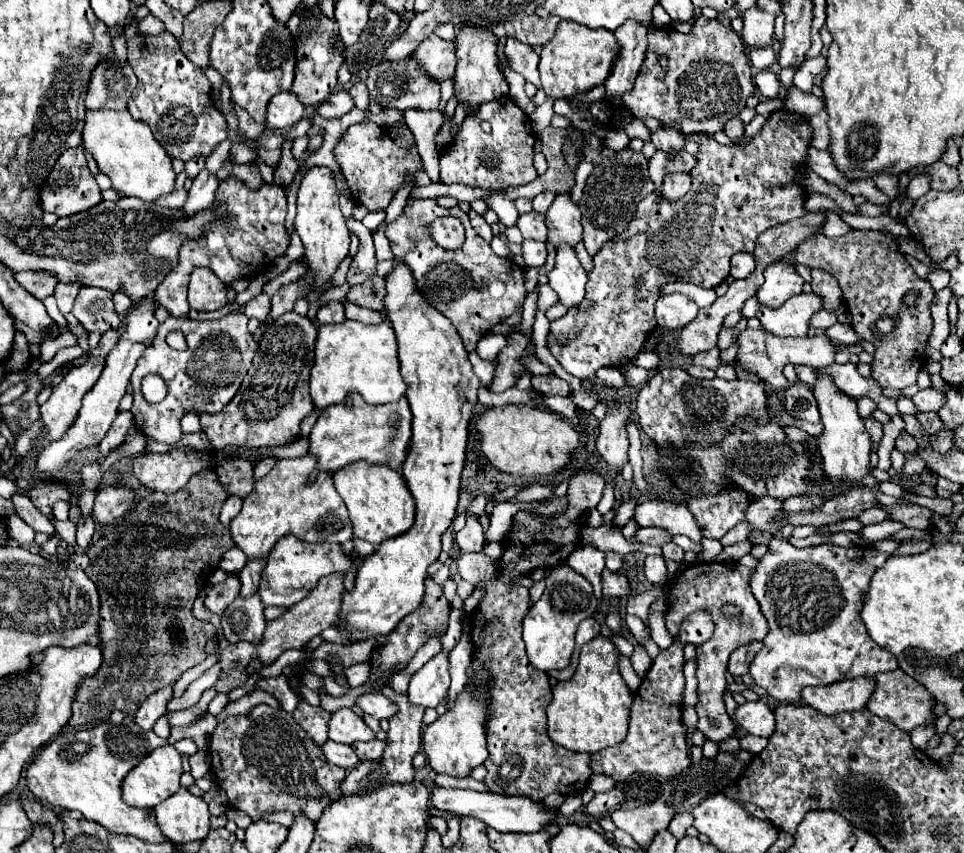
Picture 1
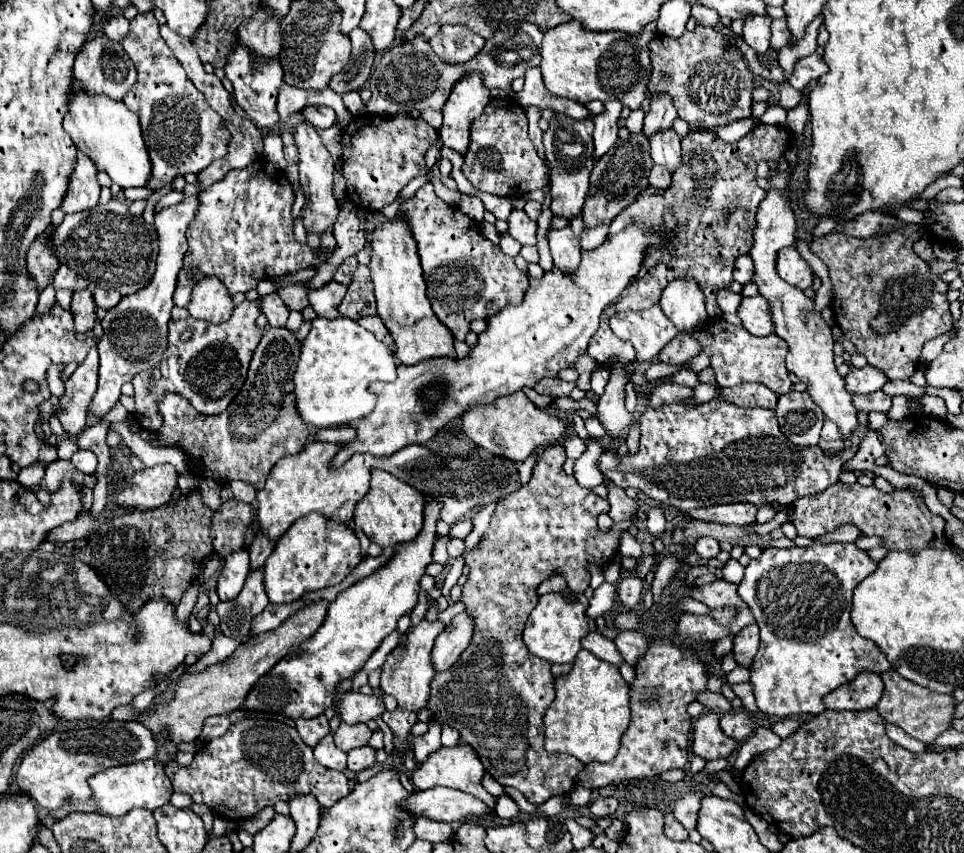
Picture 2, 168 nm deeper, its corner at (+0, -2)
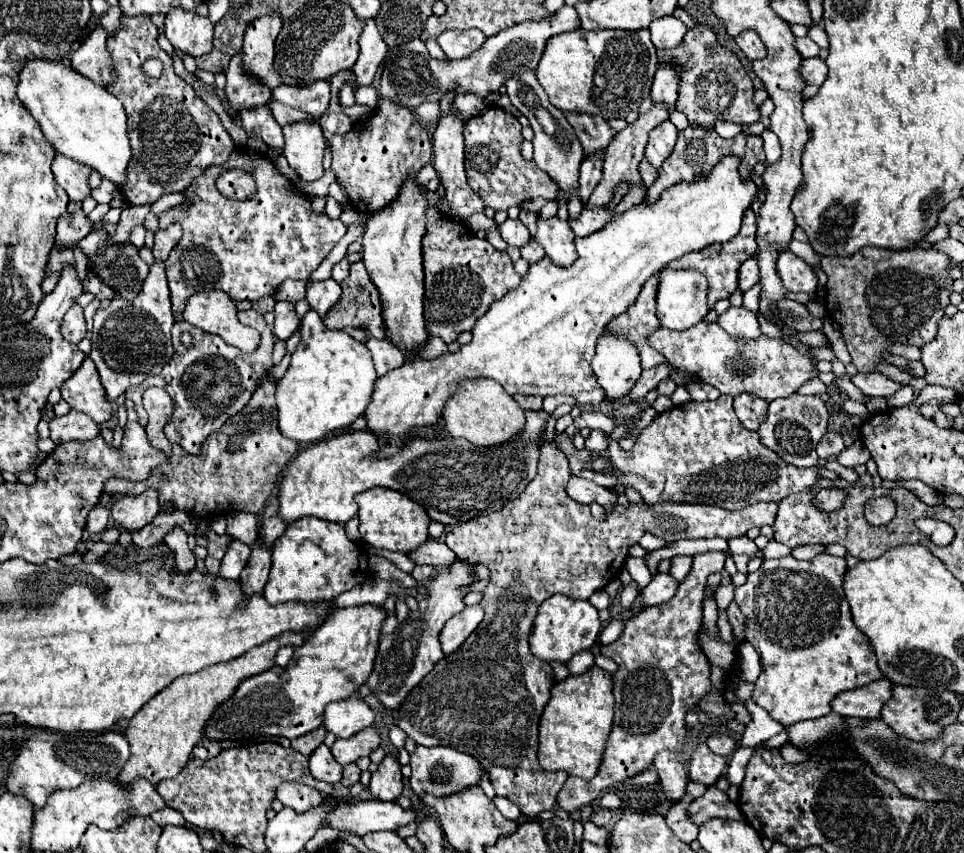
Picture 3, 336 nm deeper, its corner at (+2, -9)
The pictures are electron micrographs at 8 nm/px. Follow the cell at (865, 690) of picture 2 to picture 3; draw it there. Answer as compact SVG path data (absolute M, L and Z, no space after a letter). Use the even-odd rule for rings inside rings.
M879 678L863 688L839 694L831 706L839 716L857 716L857 718L879 718L883 704L891 698L893 682Z

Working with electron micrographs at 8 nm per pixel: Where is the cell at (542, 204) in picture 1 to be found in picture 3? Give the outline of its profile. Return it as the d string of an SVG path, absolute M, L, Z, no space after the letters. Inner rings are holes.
M521 208L519 220L527 226L527 230L529 230L531 234L535 234L535 230L537 230L537 214L535 214L535 212L529 212L527 208Z

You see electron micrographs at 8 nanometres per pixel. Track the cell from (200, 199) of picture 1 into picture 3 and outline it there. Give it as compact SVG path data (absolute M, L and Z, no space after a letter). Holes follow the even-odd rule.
M155 260L149 270L149 276L143 284L141 294L123 306L121 298L111 300L111 304L103 310L95 312L95 324L91 332L91 354L89 358L95 362L101 382L107 392L107 400L115 400L121 396L131 384L141 384L147 376L155 376L161 368L171 360L173 346L171 346L171 300L169 288L165 278L165 266Z

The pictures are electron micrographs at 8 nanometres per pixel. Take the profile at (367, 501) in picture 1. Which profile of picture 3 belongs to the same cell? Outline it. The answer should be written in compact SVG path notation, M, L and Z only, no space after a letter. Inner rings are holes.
M371 488L371 490L355 496L355 502L359 504L361 538L375 548L385 548L385 550L409 554L411 550L415 550L419 544L423 544L429 538L427 528L431 524L431 518L427 516L425 508L395 490Z

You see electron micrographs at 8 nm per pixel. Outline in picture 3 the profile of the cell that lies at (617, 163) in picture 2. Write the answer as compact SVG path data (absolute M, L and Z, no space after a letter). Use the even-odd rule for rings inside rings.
M655 104L649 112L641 114L633 124L629 124L625 130L621 130L615 140L609 144L609 148L605 150L605 162L603 162L603 178L599 182L599 186L595 188L595 192L591 194L589 202L587 202L587 208L605 208L611 198L613 198L613 188L625 180L629 184L641 184L641 176L637 172L637 166L639 166L639 160L643 158L643 150L645 150L645 144L647 144L647 134L657 126L661 124L663 120L669 118L669 112L667 112L667 106L665 104Z

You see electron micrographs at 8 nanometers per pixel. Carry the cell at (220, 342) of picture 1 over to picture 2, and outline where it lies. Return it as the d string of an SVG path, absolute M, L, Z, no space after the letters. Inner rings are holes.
M243 301L235 307L229 321L213 325L209 321L201 319L181 319L181 321L169 321L169 337L167 337L167 349L165 355L161 355L161 365L157 367L161 373L161 379L153 385L149 391L151 375L139 373L133 377L135 387L135 413L133 419L137 425L145 431L157 431L161 429L161 413L157 409L157 401L165 397L165 393L177 393L187 397L187 401L205 415L217 415L227 409L227 405L233 401L233 397L239 393L245 377L247 367L253 357L253 351L261 339L261 331L255 327L255 319L259 317L259 307L255 301ZM191 329L191 339L181 341L179 335Z

